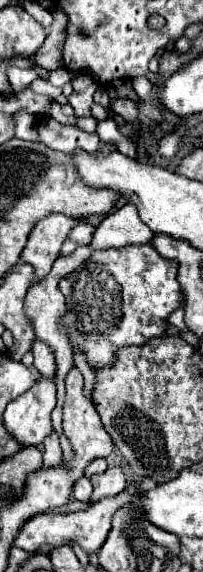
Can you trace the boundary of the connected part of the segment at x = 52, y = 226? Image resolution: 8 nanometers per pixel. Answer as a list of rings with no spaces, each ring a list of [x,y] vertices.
[[[52,214],[34,226],[26,248],[22,250],[22,260],[34,268],[34,284],[46,278],[74,224],[78,224],[78,220],[64,218],[64,214]]]

